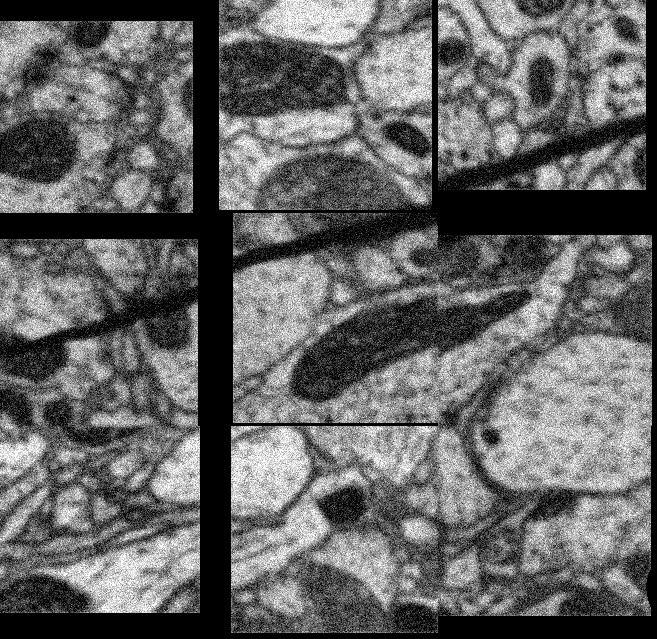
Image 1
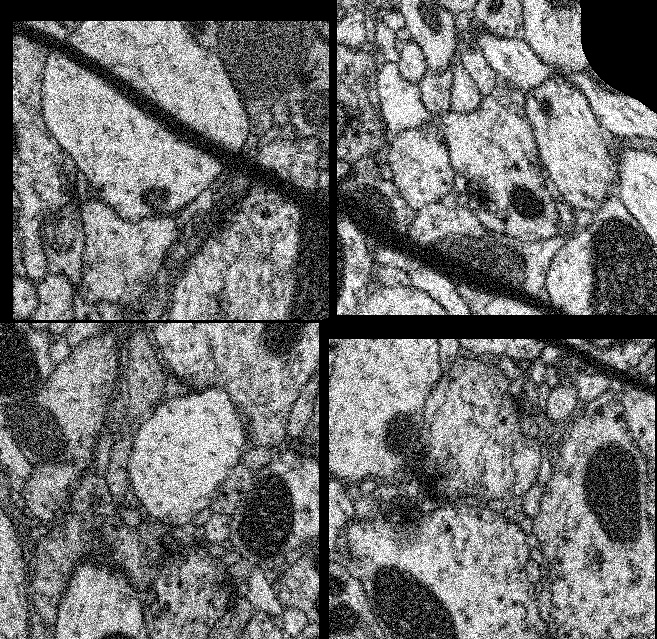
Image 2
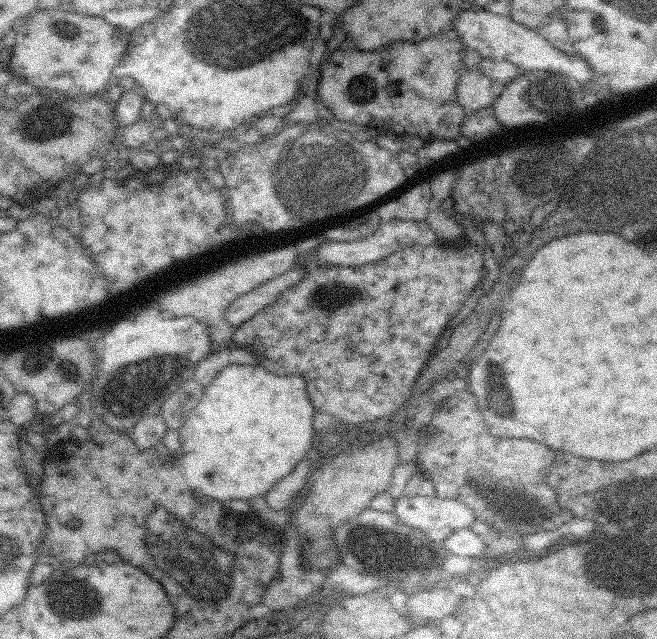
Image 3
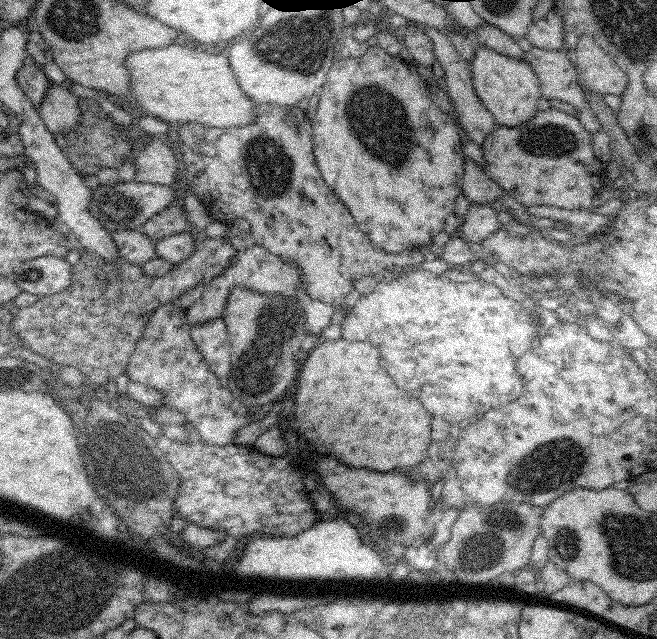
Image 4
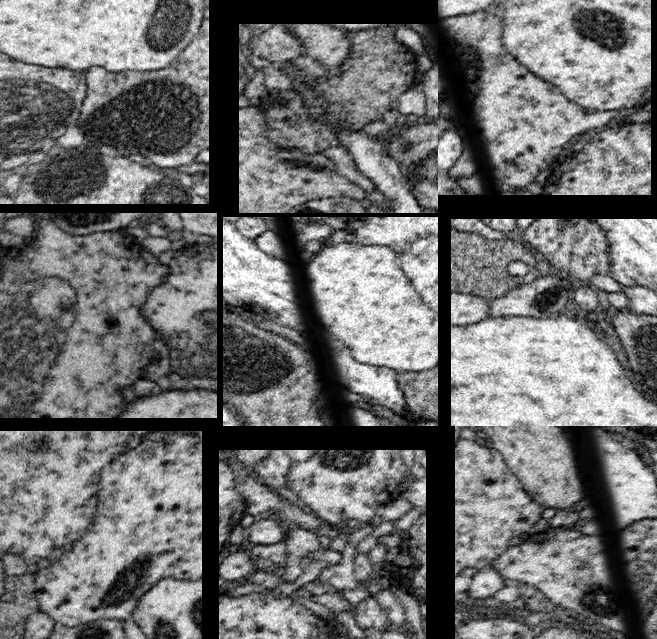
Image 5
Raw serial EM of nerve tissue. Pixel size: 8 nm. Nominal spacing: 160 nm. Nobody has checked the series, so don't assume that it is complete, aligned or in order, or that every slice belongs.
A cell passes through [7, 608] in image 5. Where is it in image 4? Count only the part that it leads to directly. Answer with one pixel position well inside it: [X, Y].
[439, 460]

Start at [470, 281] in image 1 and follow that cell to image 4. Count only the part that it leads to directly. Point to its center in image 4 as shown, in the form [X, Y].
[213, 341]

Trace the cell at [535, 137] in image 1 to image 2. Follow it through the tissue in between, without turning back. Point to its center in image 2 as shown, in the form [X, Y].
[435, 92]

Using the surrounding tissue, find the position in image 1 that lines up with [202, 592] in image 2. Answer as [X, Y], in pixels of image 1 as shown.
[62, 497]

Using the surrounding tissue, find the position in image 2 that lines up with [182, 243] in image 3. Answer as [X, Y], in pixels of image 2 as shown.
[472, 399]

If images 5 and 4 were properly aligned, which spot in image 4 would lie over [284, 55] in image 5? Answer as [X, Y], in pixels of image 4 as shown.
[18, 95]

